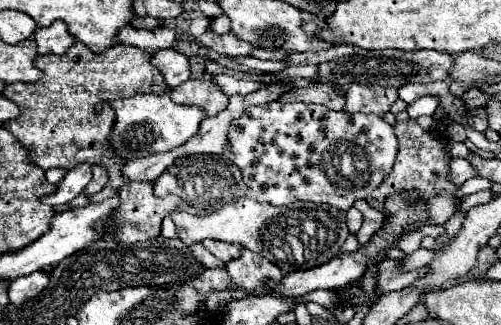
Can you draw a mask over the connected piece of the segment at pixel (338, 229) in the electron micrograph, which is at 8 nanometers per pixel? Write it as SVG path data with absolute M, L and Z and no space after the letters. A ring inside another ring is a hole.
M246 196L238 198L238 202L228 202L220 210L206 216L194 216L184 210L176 210L172 212L172 220L176 224L176 236L186 246L202 242L206 238L240 244L276 262L284 274L292 270L310 270L332 260L350 234L348 226L344 224L344 216L342 214L334 216L322 206L316 204L272 206L260 204Z

